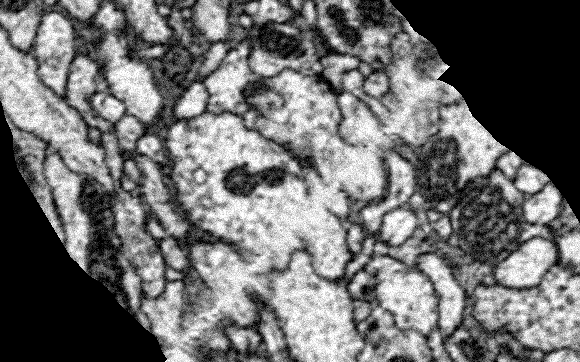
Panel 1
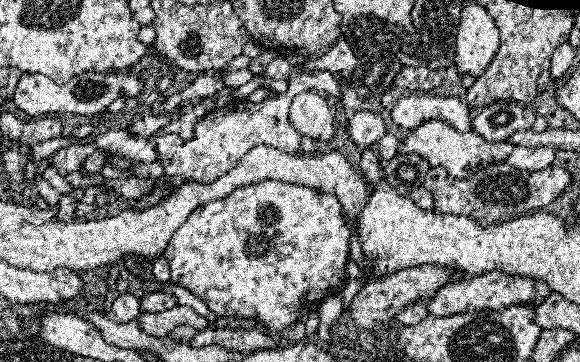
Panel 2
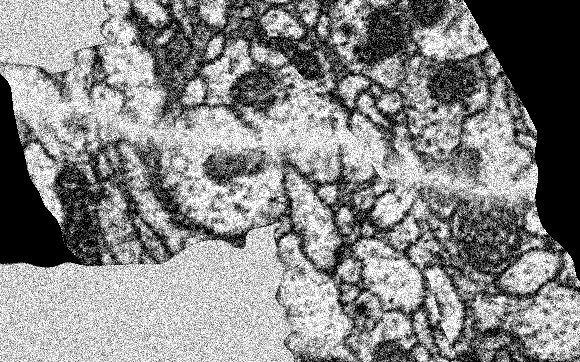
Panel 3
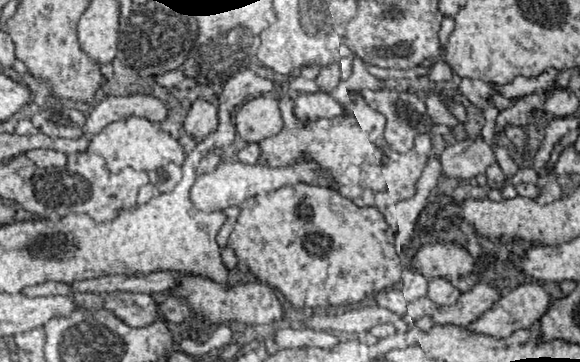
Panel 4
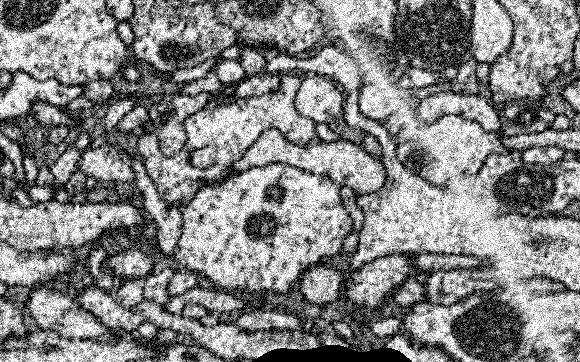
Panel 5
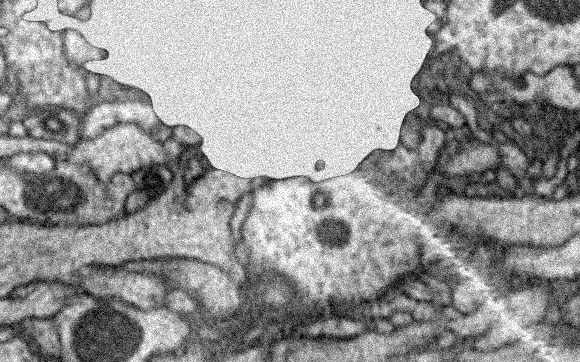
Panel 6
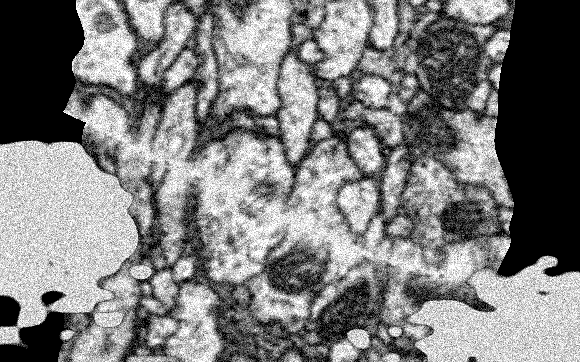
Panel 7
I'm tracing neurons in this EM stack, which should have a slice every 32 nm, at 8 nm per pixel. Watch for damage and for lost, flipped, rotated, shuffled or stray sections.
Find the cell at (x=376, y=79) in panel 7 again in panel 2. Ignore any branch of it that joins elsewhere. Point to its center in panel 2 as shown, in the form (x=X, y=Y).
(x=364, y=128)

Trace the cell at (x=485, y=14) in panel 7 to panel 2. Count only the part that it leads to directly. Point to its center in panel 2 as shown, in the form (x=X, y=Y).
(x=476, y=41)

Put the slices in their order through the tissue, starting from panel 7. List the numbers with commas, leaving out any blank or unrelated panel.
7, 3, 1, 4, 5, 6, 2

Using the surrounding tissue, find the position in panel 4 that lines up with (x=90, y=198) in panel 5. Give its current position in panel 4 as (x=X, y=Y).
(x=481, y=195)

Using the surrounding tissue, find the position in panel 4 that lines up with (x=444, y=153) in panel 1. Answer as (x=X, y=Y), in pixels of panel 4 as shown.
(x=239, y=38)

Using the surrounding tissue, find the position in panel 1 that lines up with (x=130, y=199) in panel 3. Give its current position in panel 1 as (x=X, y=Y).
(x=151, y=211)

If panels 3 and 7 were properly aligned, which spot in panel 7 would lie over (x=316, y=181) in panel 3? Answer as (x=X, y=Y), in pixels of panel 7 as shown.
(x=315, y=148)

